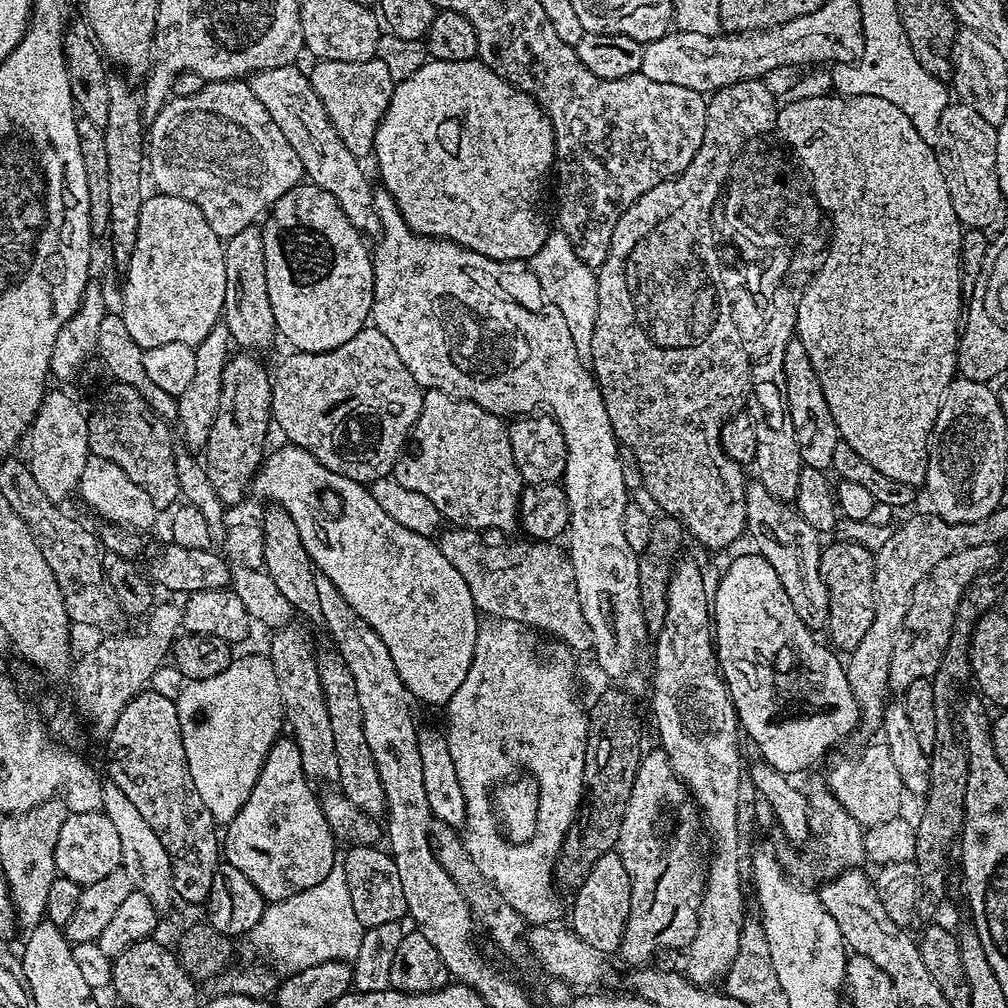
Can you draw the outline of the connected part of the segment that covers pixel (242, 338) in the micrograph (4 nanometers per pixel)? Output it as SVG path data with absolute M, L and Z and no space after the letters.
M256 224L246 226L246 230L238 230L238 234L227 237L224 245L224 261L226 262L226 302L222 322L228 327L233 341L244 350L268 348L278 333L274 322L274 310L270 310L270 290L266 290L266 250L261 229Z

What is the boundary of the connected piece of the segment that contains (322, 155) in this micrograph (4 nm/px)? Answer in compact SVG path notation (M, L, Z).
M287 64L253 72L247 83L254 98L258 98L262 106L266 106L266 114L270 114L278 130L282 130L286 142L294 146L294 154L302 158L305 177L334 197L338 206L342 206L346 218L350 218L350 222L359 232L368 238L375 237L380 231L380 219L372 197L374 185L360 169L361 161L346 148L346 143L342 142L342 138L328 120L327 112L318 94L314 92L309 77L298 69L299 67Z

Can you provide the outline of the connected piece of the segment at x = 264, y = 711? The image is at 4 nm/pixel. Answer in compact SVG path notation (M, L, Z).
M237 655L230 662L230 666L226 666L226 670L183 686L185 688L181 690L180 696L175 697L175 702L186 750L186 762L190 766L190 778L194 778L194 790L198 790L206 810L210 810L217 825L226 826L238 814L238 810L242 810L246 798L250 798L250 790L254 790L254 782L258 782L258 774L266 762L266 754L281 735L280 727L285 727L284 703L278 690L278 674L274 674L274 666L267 655Z

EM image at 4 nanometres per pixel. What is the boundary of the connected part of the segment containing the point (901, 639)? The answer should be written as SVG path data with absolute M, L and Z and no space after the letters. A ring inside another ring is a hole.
M994 544L986 546L970 546L942 558L918 586L914 586L914 594L910 602L910 610L906 610L906 618L902 622L902 630L898 630L898 638L894 638L894 654L890 654L890 670L888 671L889 689L896 694L903 694L915 680L926 680L935 676L940 669L942 654L946 654L946 646L950 642L950 634L954 630L956 611L964 597L964 591L982 575L993 571L1000 560L1001 549Z

